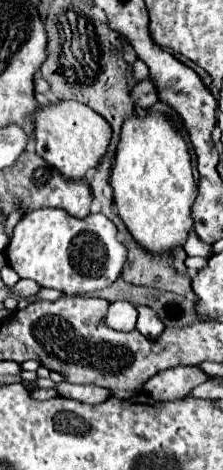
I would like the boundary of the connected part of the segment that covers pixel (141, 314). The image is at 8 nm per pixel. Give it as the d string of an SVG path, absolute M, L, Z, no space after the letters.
M136 306L138 308L138 322L136 322L136 330L142 332L148 338L156 338L162 330L164 324L158 318L158 314L150 308L150 306Z

